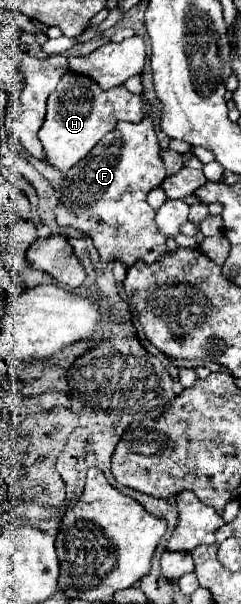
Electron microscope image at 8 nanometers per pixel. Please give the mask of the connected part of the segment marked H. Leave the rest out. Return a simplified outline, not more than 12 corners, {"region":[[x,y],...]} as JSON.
{"region":[[67,72],[39,130],[47,162],[69,170],[141,96]]}

